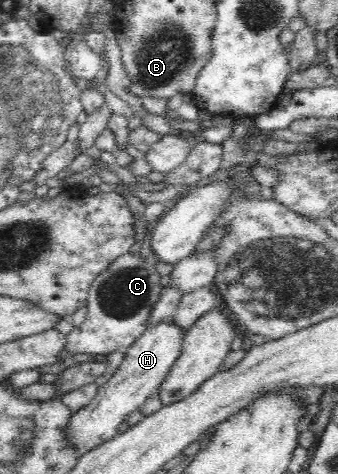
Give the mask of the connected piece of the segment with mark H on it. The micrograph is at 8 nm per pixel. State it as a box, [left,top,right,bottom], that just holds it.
[67,317,187,451]

